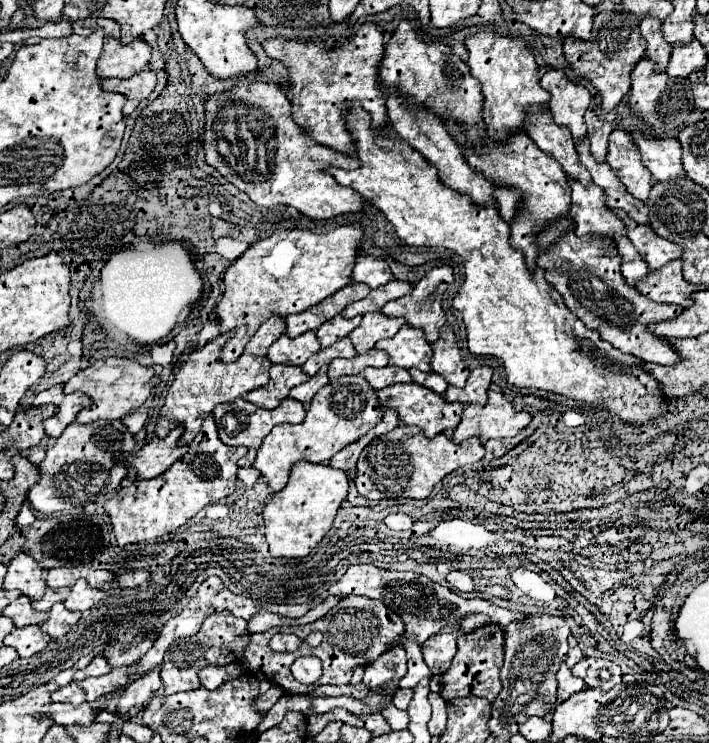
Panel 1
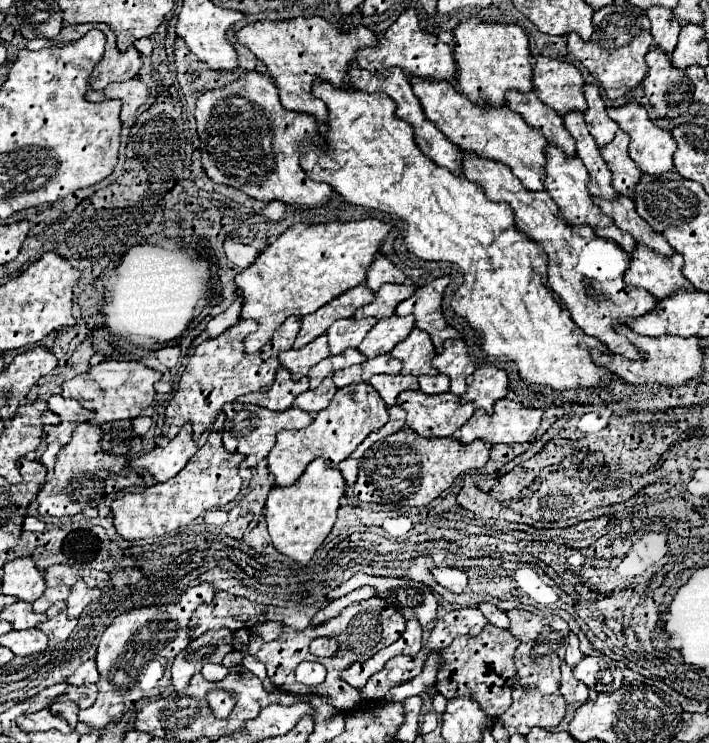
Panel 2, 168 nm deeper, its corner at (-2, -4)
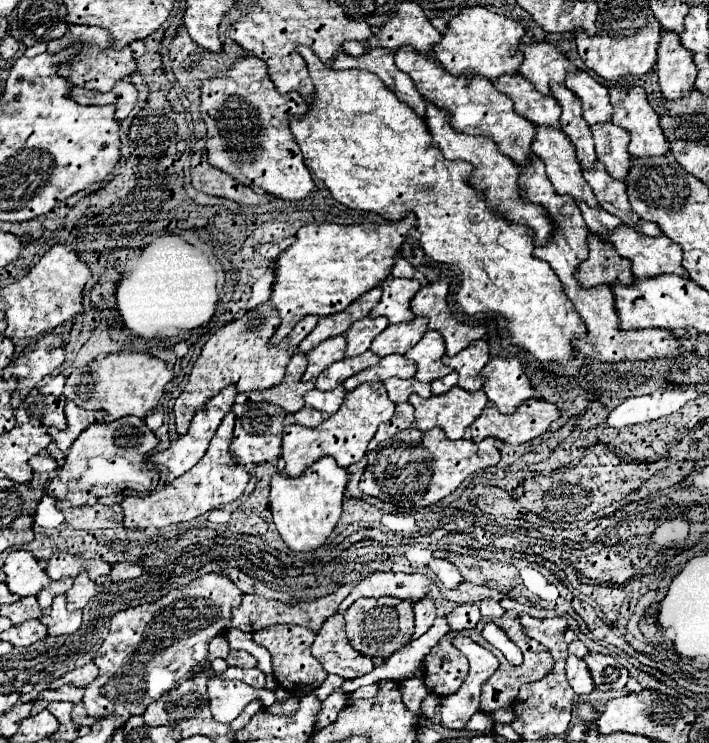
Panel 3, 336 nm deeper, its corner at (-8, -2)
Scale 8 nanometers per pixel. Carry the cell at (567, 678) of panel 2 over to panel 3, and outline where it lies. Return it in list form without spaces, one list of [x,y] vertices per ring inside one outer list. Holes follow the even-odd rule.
[[[572,654],[566,658],[566,678],[578,696],[590,694],[594,690],[594,682],[590,678],[590,672],[588,672],[584,660],[580,660]]]

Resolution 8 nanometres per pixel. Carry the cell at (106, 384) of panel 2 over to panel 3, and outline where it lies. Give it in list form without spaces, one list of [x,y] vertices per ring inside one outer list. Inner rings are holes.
[[[114,352],[74,370],[66,380],[64,396],[84,410],[104,410],[114,420],[128,414],[144,418],[158,404],[170,380],[172,370],[164,360],[138,352]]]

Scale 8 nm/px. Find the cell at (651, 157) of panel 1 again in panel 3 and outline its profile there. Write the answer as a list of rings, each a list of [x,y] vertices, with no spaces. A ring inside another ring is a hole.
[[[618,86],[610,88],[610,104],[614,108],[612,112],[612,122],[616,126],[622,126],[626,130],[630,130],[630,144],[628,144],[628,152],[634,158],[642,158],[642,156],[664,156],[670,152],[670,142],[664,136],[662,128],[660,128],[660,116],[654,112],[654,108],[648,104],[646,100],[646,92],[640,86],[634,86],[632,90],[620,90]]]

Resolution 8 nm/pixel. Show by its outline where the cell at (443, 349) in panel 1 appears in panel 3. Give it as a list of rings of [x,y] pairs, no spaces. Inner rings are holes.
[[[476,340],[468,344],[468,348],[460,350],[456,356],[444,356],[444,364],[454,368],[460,378],[458,386],[470,392],[476,392],[482,388],[484,380],[480,378],[480,370],[488,364],[488,344],[484,340]]]

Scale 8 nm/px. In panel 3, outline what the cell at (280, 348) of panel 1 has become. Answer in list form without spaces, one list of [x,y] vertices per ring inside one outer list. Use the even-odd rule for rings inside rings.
[[[334,336],[324,340],[320,346],[312,348],[312,352],[306,354],[308,358],[308,368],[302,376],[302,380],[314,380],[328,364],[342,360],[344,358],[344,350],[346,350],[346,340],[342,336]]]

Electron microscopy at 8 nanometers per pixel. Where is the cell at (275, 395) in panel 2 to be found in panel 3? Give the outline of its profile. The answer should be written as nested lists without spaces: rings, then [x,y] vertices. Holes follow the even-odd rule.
[[[294,354],[288,368],[284,382],[276,388],[260,390],[260,392],[244,392],[236,396],[236,404],[246,402],[270,402],[276,406],[282,406],[286,412],[296,412],[304,406],[304,394],[314,388],[314,382],[302,382],[302,374],[306,370],[306,356]]]

